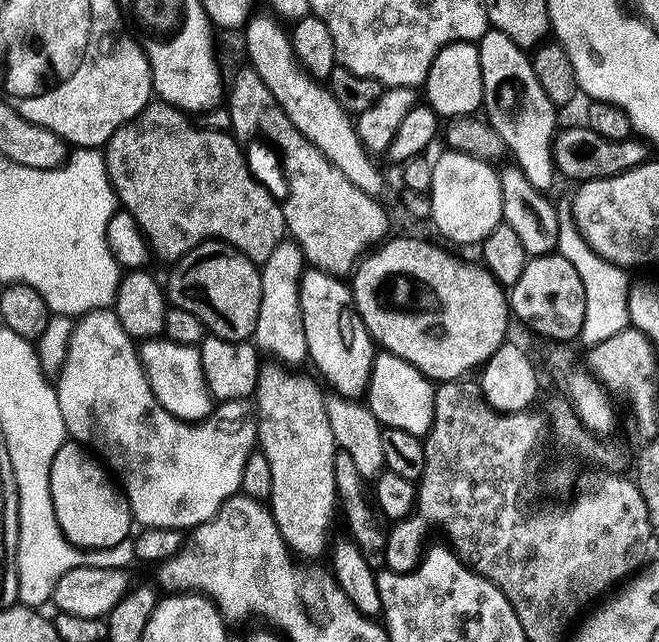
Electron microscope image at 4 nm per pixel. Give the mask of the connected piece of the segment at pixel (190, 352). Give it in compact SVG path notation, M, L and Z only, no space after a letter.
M163 338L149 340L139 345L140 361L144 363L144 373L152 387L152 392L158 398L158 402L177 420L184 420L187 424L199 424L201 420L207 420L214 411L214 399L208 390L206 378L203 376L203 364L200 361L200 348L190 346L178 346Z

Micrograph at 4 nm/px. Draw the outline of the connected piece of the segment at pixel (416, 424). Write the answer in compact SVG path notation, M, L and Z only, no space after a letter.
M381 351L376 357L366 397L368 408L376 419L373 421L384 428L406 430L406 434L426 438L434 426L434 406L438 395L437 389L432 389L428 380L431 379L419 372L411 359L394 352Z

